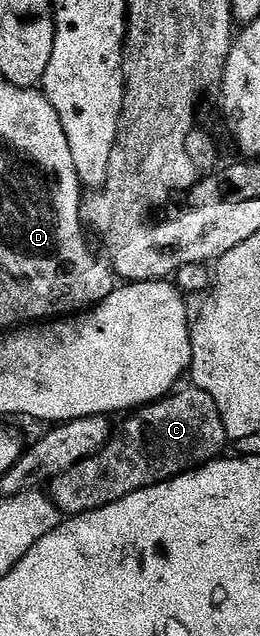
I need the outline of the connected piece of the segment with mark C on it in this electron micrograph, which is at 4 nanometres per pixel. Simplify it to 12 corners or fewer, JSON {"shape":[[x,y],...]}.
{"shape":[[194,386],[128,415],[49,485],[74,518],[224,455]]}

